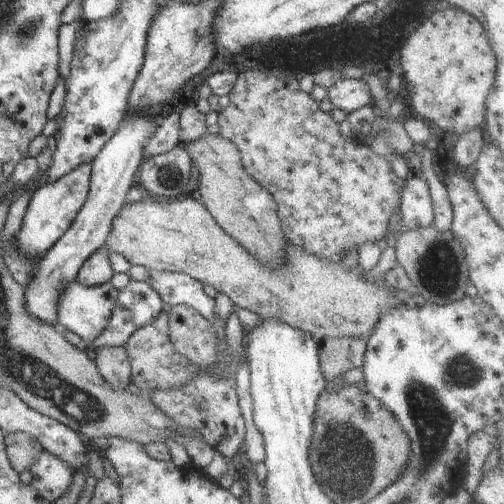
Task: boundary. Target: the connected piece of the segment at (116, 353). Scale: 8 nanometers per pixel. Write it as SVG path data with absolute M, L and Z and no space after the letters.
M106 346L94 350L92 359L100 376L112 386L112 388L128 389L131 380L131 366L126 348L123 346Z

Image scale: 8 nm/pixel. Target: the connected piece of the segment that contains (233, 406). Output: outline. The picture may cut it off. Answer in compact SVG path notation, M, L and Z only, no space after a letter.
M192 374L190 382L172 390L152 390L150 400L182 428L196 427L198 434L220 454L237 459L241 456L246 424L242 416L235 378L212 378L206 374Z

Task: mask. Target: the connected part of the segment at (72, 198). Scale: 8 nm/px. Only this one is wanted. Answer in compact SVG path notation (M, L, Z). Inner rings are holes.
M86 162L58 180L43 181L35 188L34 195L29 200L26 214L23 217L20 231L16 236L14 246L18 248L18 252L24 252L30 258L39 259L49 251L49 248L52 248L53 244L56 244L56 241L70 228L70 224L86 202L91 184L91 174L92 165Z

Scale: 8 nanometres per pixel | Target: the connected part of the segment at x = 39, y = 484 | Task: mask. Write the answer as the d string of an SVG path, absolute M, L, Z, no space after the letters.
M42 449L40 458L29 468L32 481L30 486L38 492L40 498L53 503L70 488L72 468L62 462L58 456Z

